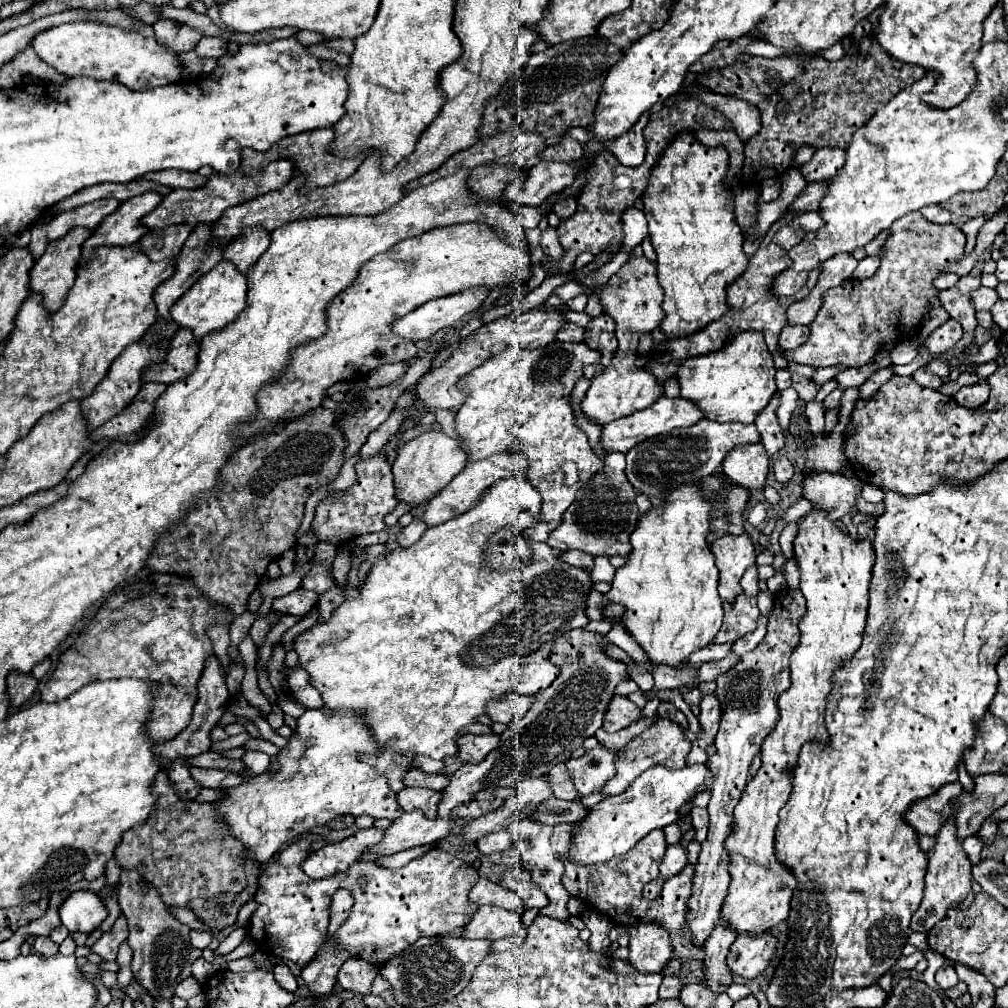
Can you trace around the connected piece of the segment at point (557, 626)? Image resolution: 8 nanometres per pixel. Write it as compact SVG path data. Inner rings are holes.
M507 478L507 480L499 480L493 486L489 486L489 490L483 492L481 500L471 506L471 510L463 512L463 516L457 516L453 520L447 520L439 526L427 528L427 532L421 536L419 542L415 542L409 548L397 548L385 556L381 556L369 570L365 582L359 588L359 596L357 598L349 598L345 600L337 610L333 610L331 618L327 622L319 622L315 626L311 626L309 630L301 632L295 638L295 646L293 650L299 656L299 664L309 672L309 680L311 684L315 684L315 688L319 690L321 698L323 698L323 710L327 714L339 712L339 710L355 710L357 714L361 714L363 724L371 730L373 738L379 742L385 742L385 750L377 756L361 756L363 762L367 762L369 766L375 766L377 770L381 770L381 774L385 778L389 778L389 788L393 792L403 790L403 774L407 770L413 768L413 758L415 756L429 756L429 758L437 758L443 760L447 756L455 756L457 754L457 746L455 746L455 736L457 732L467 726L473 724L475 718L479 714L485 714L485 704L493 698L501 698L507 692L519 692L525 696L533 696L539 690L545 690L547 686L551 686L551 682L555 680L559 668L549 662L551 656L551 644L555 638L559 638L559 634L571 630L571 628L581 628L585 626L589 620L585 616L585 602L587 602L587 594L591 592L591 576L577 568L571 566L567 562L563 562L559 558L559 550L549 548L545 542L531 542L529 546L533 548L533 560L529 566L517 566L509 572L493 572L489 568L485 568L485 544L489 540L491 534L495 534L499 528L505 526L513 526L515 534L521 534L523 530L535 526L539 522L539 510L541 510L541 496L539 492L529 484L529 480L521 480L521 478Z

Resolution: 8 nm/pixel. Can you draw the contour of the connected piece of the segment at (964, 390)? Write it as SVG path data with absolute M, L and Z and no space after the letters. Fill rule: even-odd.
M979 382L975 386L961 386L959 392L953 396L957 404L967 408L979 408L989 398L989 386L987 382Z

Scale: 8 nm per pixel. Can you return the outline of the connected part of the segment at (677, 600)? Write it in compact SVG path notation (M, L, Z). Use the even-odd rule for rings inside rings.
M683 484L671 490L663 506L651 508L639 518L631 534L633 550L625 566L617 568L611 590L599 604L601 610L611 604L625 608L621 618L607 616L605 620L621 624L655 666L685 666L689 654L711 644L719 632L723 620L723 602L717 594L719 572L707 544L711 508L697 484Z

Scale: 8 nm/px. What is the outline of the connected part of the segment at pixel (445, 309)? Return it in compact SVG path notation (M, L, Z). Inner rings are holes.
M475 286L475 290L463 290L463 294L451 294L447 298L431 300L431 302L419 306L417 310L409 312L407 316L399 318L393 324L393 330L395 330L395 334L409 338L413 342L427 340L435 332L453 326L465 314L481 308L487 294L489 294L489 290Z

